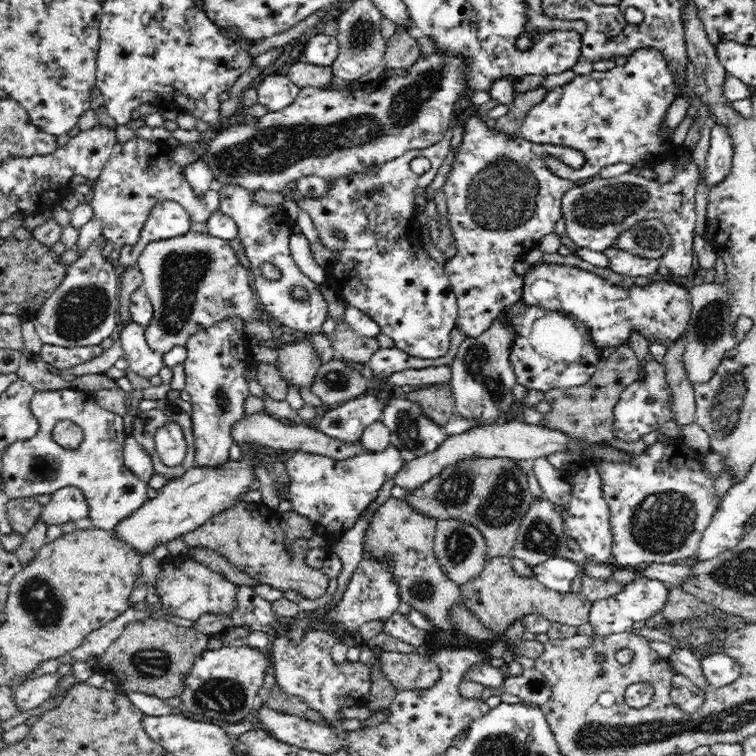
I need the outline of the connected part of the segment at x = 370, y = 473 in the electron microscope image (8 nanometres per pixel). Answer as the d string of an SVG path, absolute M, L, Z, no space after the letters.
M388 444L382 452L362 452L346 460L294 451L286 461L289 485L282 489L276 481L275 488L280 500L288 500L292 510L316 522L316 525L332 518L340 528L350 530L361 512L374 502L382 484L393 478L404 464L401 452L393 444Z

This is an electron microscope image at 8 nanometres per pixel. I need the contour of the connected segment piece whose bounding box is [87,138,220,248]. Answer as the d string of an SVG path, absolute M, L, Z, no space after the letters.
M136 138L114 145L112 156L95 180L87 200L94 216L101 220L101 237L106 239L106 243L117 248L136 244L151 210L165 201L181 205L194 223L205 223L219 209L217 188L213 187L207 196L198 197L186 181L185 170L172 160L172 151L166 142L148 142Z

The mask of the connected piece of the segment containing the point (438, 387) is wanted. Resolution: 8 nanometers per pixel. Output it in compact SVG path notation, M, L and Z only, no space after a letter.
M434 384L429 388L411 391L406 398L418 403L424 415L441 427L445 427L456 412L455 398L449 384Z

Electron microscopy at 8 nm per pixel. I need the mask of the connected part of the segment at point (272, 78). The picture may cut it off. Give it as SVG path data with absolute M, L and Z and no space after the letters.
M271 73L256 86L259 106L265 106L269 112L280 112L294 103L299 94L299 86L286 75Z

